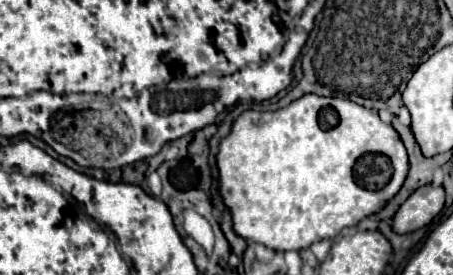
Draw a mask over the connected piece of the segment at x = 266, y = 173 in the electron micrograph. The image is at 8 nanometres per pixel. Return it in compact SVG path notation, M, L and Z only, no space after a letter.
M311 93L311 95L303 95L301 99L289 103L283 109L277 109L277 111L267 111L267 113L261 113L261 111L245 111L245 113L241 113L233 121L233 127L231 127L229 135L223 137L223 141L219 143L217 169L219 169L219 193L221 193L223 203L231 211L233 229L235 229L235 233L239 237L243 237L245 241L263 243L265 247L269 247L273 251L301 251L301 249L311 247L311 243L315 243L315 241L335 239L341 233L341 229L355 227L361 219L379 213L391 201L391 197L399 191L399 187L403 185L405 175L407 175L407 169L409 169L409 163L407 163L407 151L405 151L405 146L403 141L399 139L397 131L391 125L383 123L379 119L379 115L375 115L369 109L365 109L365 107L353 103L353 101L347 101L347 99L319 97L319 95L313 95Z

